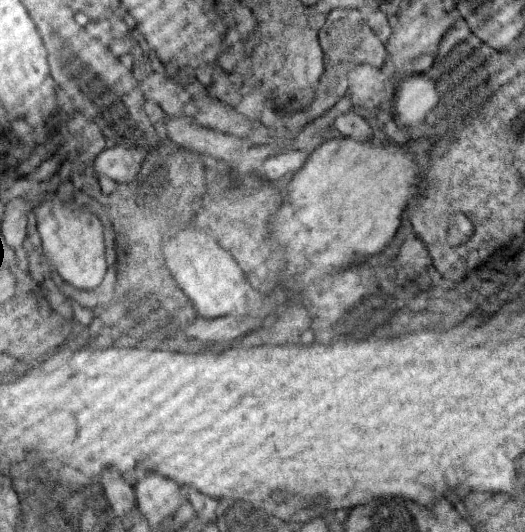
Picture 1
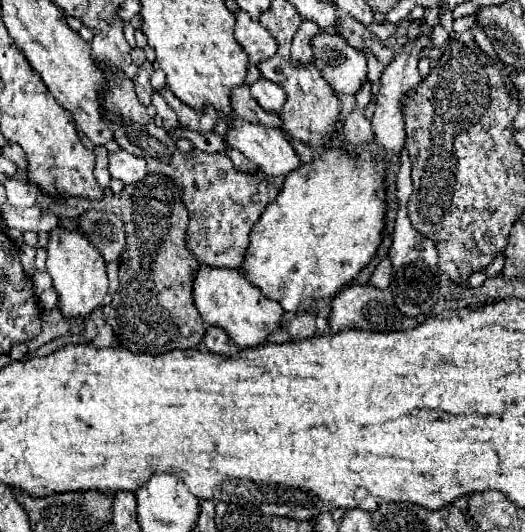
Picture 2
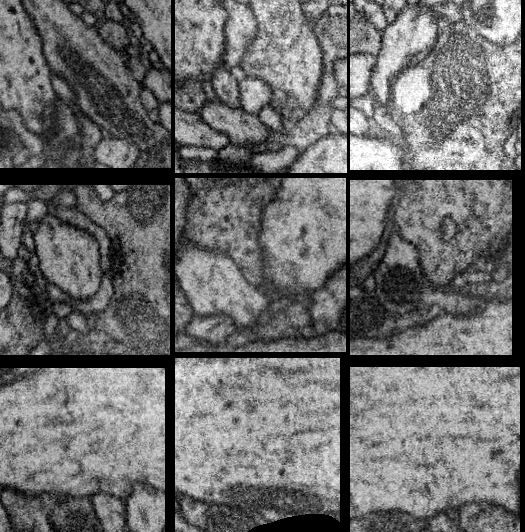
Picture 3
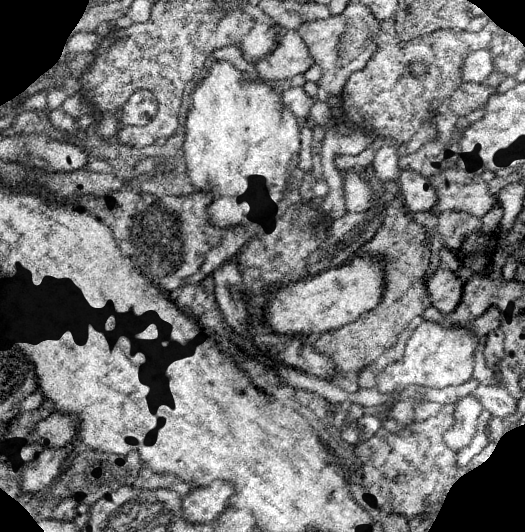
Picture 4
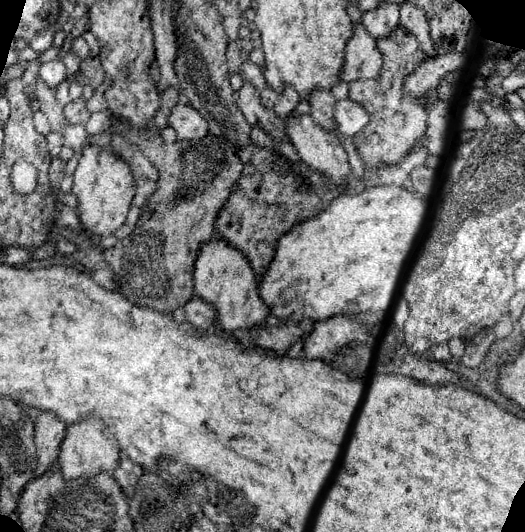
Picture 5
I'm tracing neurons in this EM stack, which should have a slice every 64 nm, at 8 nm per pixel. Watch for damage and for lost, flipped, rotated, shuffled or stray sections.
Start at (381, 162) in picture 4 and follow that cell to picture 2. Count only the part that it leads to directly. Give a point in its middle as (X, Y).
(270, 97)

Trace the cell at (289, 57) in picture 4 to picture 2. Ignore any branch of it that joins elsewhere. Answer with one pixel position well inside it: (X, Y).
(345, 71)

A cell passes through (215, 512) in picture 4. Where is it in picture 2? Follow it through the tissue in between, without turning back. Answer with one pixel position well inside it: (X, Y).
(166, 511)

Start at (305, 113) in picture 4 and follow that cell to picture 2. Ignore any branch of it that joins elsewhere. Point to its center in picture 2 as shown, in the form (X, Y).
(358, 129)

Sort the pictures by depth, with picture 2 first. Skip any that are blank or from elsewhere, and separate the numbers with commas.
2, 5, 3, 1, 4

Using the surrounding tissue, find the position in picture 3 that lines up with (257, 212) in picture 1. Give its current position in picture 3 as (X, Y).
(252, 209)

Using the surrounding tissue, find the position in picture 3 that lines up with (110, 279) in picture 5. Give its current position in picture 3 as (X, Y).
(111, 347)

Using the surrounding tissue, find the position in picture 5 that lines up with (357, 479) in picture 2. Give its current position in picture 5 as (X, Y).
(286, 505)

